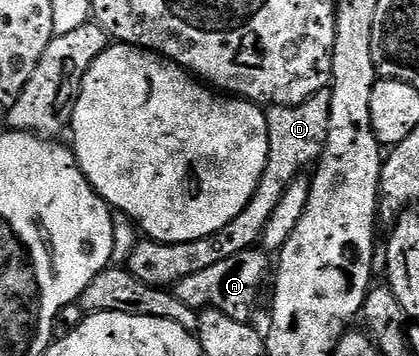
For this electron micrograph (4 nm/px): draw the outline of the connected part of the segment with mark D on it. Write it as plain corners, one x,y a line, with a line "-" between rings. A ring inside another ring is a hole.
325,88
314,93
305,103
300,105
272,105
266,110
267,130
269,131
269,159
265,163
265,171
257,183
257,191
249,199
249,203
221,231
199,241
186,241
165,245
161,241
142,239
131,249
125,268
141,283
149,286
173,287
185,275
193,272
193,264
199,253
215,253
211,255
230,255
244,253
246,249
258,246
263,240
263,232
277,207
281,203
281,195
293,183
295,177
310,170
323,154
329,131
329,115
331,114
331,91

